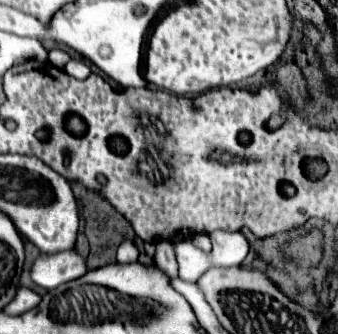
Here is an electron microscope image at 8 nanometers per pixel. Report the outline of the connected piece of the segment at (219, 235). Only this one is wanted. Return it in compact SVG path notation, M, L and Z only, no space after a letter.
M216 230L212 234L212 266L240 266L250 250L250 244L244 234Z

